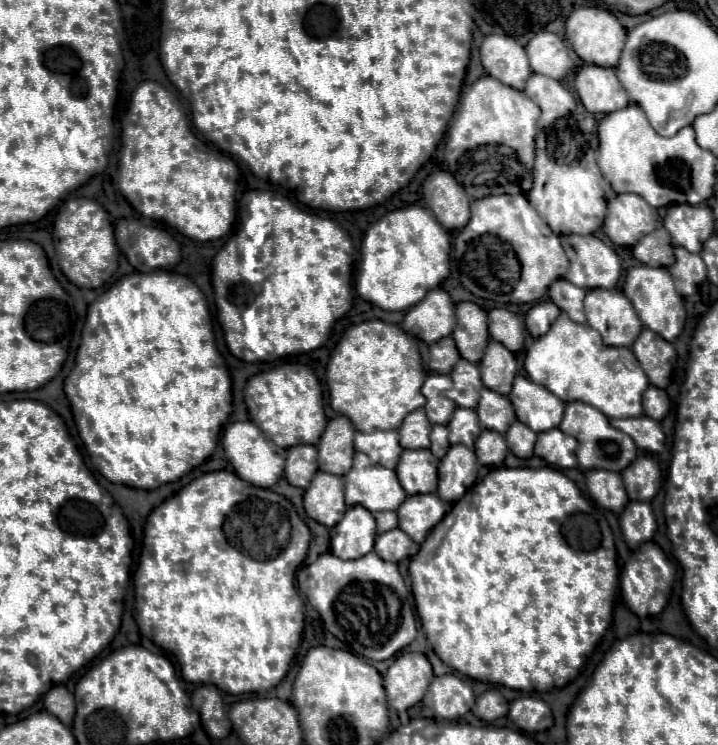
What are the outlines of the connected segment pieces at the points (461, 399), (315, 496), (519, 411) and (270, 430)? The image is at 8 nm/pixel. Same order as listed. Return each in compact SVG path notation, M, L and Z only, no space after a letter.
M460 359L454 365L454 371L450 373L450 377L454 381L454 387L450 389L450 399L454 399L458 407L474 409L478 403L478 397L480 397L480 389L484 387L480 381L478 365L474 365L466 359Z
M318 471L304 493L304 509L310 519L332 527L346 511L344 479L332 473Z
M518 375L508 397L514 405L518 421L526 423L536 433L554 429L562 421L566 405L546 387L532 383L528 377Z
M282 363L270 371L262 371L248 379L244 391L250 419L282 449L318 443L327 424L323 400L321 384L316 375L308 365L302 363Z

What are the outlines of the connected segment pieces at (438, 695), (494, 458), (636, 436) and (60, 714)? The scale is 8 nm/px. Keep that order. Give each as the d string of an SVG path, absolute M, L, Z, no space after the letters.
M448 673L442 677L434 677L428 687L422 703L432 709L438 717L458 719L466 715L474 705L472 689L462 681L460 675Z
M482 431L482 435L476 439L476 457L480 465L492 465L492 467L500 467L504 463L506 457L506 441L504 435L496 433L496 431Z
M642 415L630 419L610 419L610 425L630 435L638 449L648 453L660 453L664 449L664 433L658 421Z
M56 685L44 695L44 709L70 725L74 719L74 695L64 685Z

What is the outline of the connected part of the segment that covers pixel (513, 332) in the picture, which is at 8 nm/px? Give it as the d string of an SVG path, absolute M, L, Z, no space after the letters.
M496 307L488 311L488 327L490 327L490 337L498 339L506 349L514 353L522 349L524 325L516 313Z

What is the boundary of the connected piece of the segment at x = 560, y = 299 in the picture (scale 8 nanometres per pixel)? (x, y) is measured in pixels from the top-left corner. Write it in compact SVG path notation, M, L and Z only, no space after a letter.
M556 279L552 285L550 285L550 291L548 291L550 299L570 315L570 319L574 319L576 323L586 323L586 315L584 315L584 295L586 291L572 285L570 281L566 279Z

